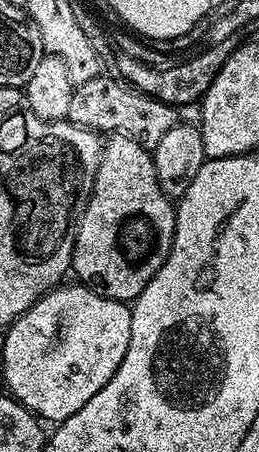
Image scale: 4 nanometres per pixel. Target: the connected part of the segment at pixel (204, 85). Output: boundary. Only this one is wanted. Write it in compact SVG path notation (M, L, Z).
M231 39L223 40L217 44L209 43L207 47L202 49L197 56L192 56L189 60L182 61L181 64L172 64L169 68L147 64L138 58L130 58L130 54L117 51L115 53L117 70L115 69L115 71L118 73L119 79L131 84L139 92L153 96L156 100L161 100L173 106L192 103L192 105L195 105L204 99L206 90L210 90L210 82L214 82L218 70L222 70L226 58L230 58L230 54L234 54L238 44L235 39Z

